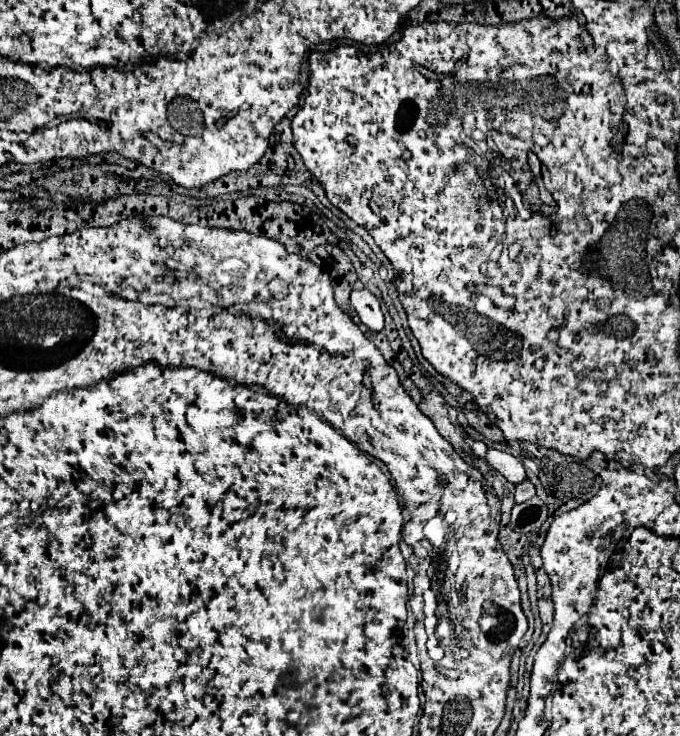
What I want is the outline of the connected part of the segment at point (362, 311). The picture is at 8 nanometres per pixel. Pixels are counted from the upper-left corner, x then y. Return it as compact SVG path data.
M353 290L351 292L351 306L357 310L361 322L379 332L383 330L383 312L379 308L379 300L369 290Z

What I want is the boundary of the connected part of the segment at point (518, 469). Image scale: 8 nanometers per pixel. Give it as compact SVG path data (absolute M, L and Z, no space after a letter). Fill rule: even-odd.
M489 448L487 454L485 454L485 460L489 462L489 466L493 466L499 474L503 474L503 476L505 476L509 482L513 482L513 484L523 482L523 480L527 478L523 464L521 464L515 456L511 456L511 454L507 454L507 452Z

